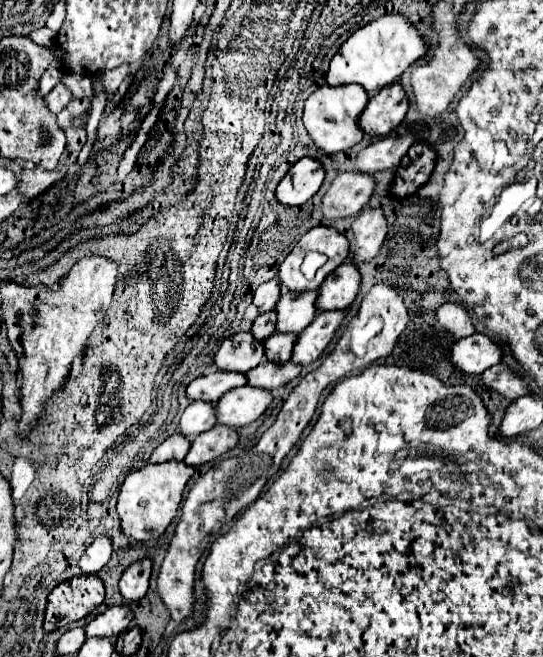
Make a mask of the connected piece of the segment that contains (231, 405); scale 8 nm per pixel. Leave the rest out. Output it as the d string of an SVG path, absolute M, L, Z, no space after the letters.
M241 386L233 388L219 398L215 404L215 422L219 426L229 428L241 428L251 422L255 422L271 404L271 392L253 388L253 386Z

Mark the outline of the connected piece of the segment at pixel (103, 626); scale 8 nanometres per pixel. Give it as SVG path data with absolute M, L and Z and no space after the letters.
M115 606L85 626L87 638L115 638L129 628L133 614L125 606Z

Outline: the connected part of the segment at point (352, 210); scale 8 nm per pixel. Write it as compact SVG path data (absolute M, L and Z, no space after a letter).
M359 172L339 174L321 200L321 212L329 220L357 216L373 194L373 178Z

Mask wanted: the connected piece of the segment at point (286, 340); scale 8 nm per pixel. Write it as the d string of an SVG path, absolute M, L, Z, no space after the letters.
M271 334L265 342L263 342L263 348L265 348L265 360L269 362L277 362L277 364L283 364L283 362L289 362L291 358L291 350L293 350L293 344L295 344L295 334Z

